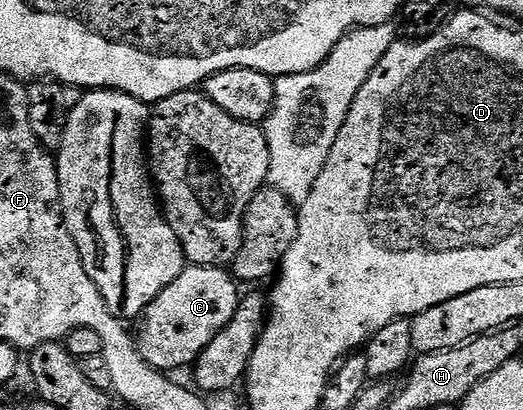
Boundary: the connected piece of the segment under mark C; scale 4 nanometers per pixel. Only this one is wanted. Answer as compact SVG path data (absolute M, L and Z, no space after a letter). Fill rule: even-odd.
M184 266L177 281L143 310L137 323L137 350L143 360L158 371L175 373L178 367L190 368L201 349L233 321L240 298L240 284L227 267Z

